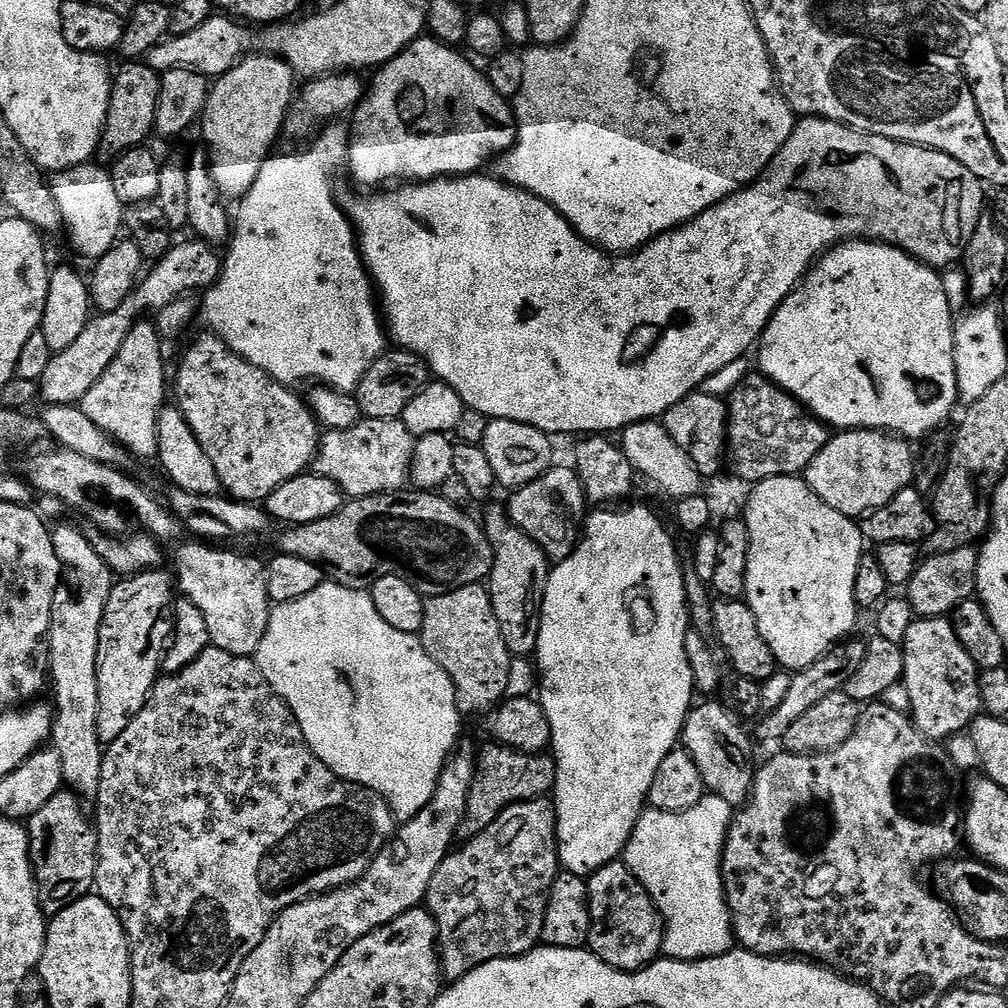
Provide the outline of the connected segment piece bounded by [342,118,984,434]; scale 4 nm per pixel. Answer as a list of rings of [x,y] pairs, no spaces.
[[[804,118],[796,125],[796,129],[790,134],[787,144],[782,146],[782,150],[778,150],[778,154],[774,154],[774,158],[766,166],[766,170],[760,175],[760,179],[749,184],[748,187],[740,189],[733,196],[728,196],[722,202],[718,202],[714,206],[710,206],[702,214],[698,214],[690,222],[686,222],[681,228],[675,228],[672,232],[664,232],[661,236],[656,236],[649,244],[645,244],[643,248],[631,254],[613,254],[604,251],[603,248],[592,243],[591,240],[585,240],[575,228],[572,227],[570,221],[564,217],[557,208],[552,208],[542,199],[541,196],[530,194],[524,188],[516,188],[513,184],[506,184],[499,178],[493,178],[491,175],[484,176],[485,174],[473,174],[471,176],[454,176],[451,178],[441,178],[439,180],[426,180],[423,182],[408,182],[403,186],[393,187],[391,190],[380,190],[375,194],[364,194],[368,196],[352,196],[348,201],[343,201],[342,207],[349,220],[354,225],[354,231],[358,237],[360,246],[360,254],[364,257],[364,267],[368,269],[368,275],[375,287],[378,289],[379,299],[382,301],[382,312],[386,317],[386,328],[392,336],[397,340],[399,347],[405,352],[415,352],[433,373],[436,372],[441,381],[449,384],[454,390],[458,390],[458,394],[464,399],[465,405],[469,409],[472,408],[476,412],[481,412],[484,418],[491,418],[493,420],[513,420],[514,422],[522,422],[534,426],[538,430],[555,434],[555,432],[584,432],[580,434],[616,434],[621,430],[628,428],[631,424],[642,423],[643,420],[656,420],[663,417],[666,410],[670,410],[670,406],[674,406],[674,402],[682,402],[682,398],[686,398],[691,392],[697,391],[706,382],[706,378],[710,378],[718,370],[722,370],[726,366],[730,366],[730,362],[741,359],[745,354],[744,351],[748,347],[755,345],[759,341],[764,327],[770,322],[770,318],[778,310],[780,303],[793,292],[794,289],[803,281],[804,277],[808,275],[809,268],[815,265],[816,261],[828,251],[829,248],[841,243],[847,242],[851,239],[854,240],[873,240],[882,244],[890,244],[894,248],[901,248],[903,252],[907,252],[913,259],[919,260],[921,264],[926,264],[930,268],[937,270],[947,269],[949,266],[955,265],[957,261],[964,255],[964,248],[970,242],[971,235],[975,232],[976,223],[978,223],[982,209],[984,207],[984,196],[980,193],[982,189],[981,181],[977,180],[971,172],[967,172],[963,166],[954,158],[950,158],[941,152],[935,152],[932,148],[919,148],[916,144],[900,144],[896,140],[890,138],[882,138],[881,136],[867,136],[865,132],[856,132],[852,128],[848,128],[845,124],[839,124],[833,120],[821,120],[819,118]]]

